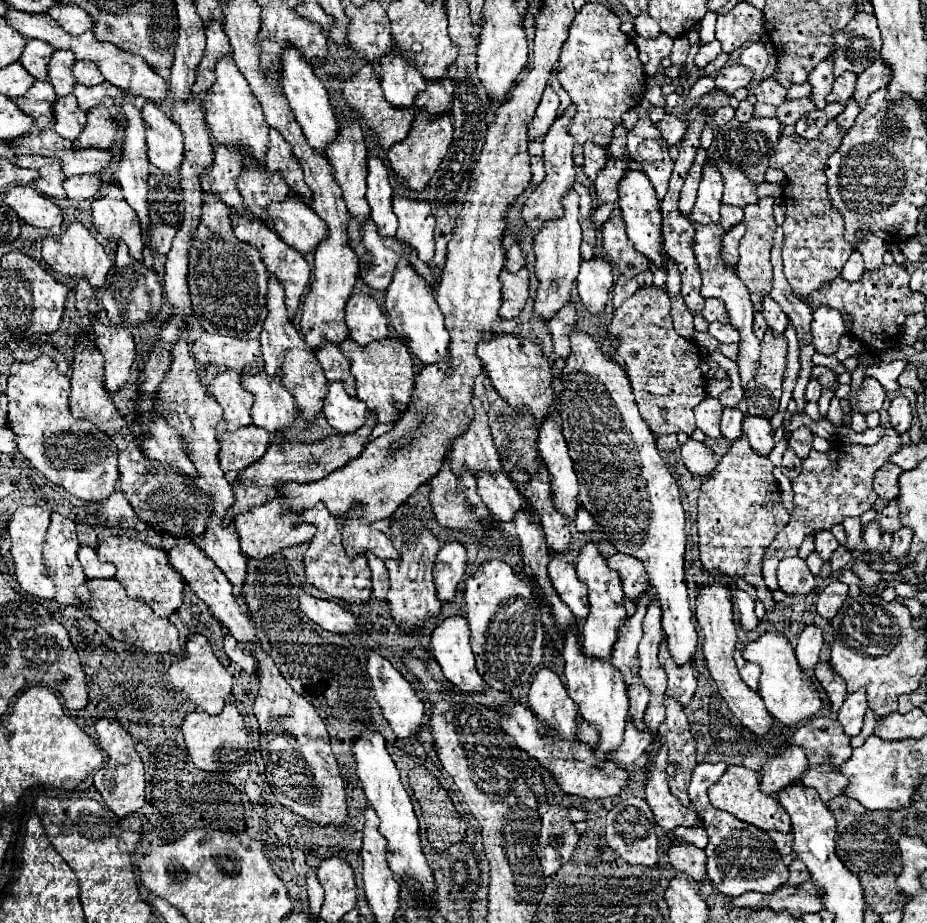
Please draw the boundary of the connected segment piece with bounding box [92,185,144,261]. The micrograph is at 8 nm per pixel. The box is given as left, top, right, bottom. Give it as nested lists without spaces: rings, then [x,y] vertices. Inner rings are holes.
[[[106,185],[106,197],[92,203],[94,227],[108,241],[124,241],[128,253],[142,261],[144,239],[140,233],[140,225],[136,225],[136,213],[124,201],[118,185]]]

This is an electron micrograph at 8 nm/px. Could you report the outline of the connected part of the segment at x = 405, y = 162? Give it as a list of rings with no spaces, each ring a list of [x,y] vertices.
[[[418,111],[414,117],[414,123],[412,123],[412,129],[408,131],[408,137],[404,141],[396,143],[394,147],[390,147],[388,155],[386,155],[390,161],[390,167],[396,175],[396,181],[398,183],[404,181],[402,185],[406,185],[412,191],[422,191],[428,185],[428,181],[432,179],[432,175],[436,173],[440,161],[446,157],[450,141],[452,141],[450,115],[440,115],[430,121],[426,113]]]

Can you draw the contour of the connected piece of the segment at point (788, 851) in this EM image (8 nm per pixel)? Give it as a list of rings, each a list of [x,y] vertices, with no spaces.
[[[772,831],[772,833],[770,833],[770,839],[774,841],[774,845],[778,847],[778,851],[780,851],[782,857],[792,855],[792,841],[794,841],[794,835],[792,835],[792,833],[784,835],[784,833],[776,833],[776,831]]]

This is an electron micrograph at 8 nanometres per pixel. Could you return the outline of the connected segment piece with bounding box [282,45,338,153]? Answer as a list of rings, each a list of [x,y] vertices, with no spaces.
[[[286,45],[284,53],[284,69],[282,69],[282,91],[288,97],[290,109],[298,121],[298,125],[302,127],[302,133],[308,141],[308,145],[314,149],[314,153],[324,153],[326,145],[336,141],[338,135],[338,123],[336,117],[332,117],[332,105],[328,99],[328,91],[324,87],[324,83],[318,79],[318,75],[314,75],[314,69],[298,55],[296,49],[290,49]]]

